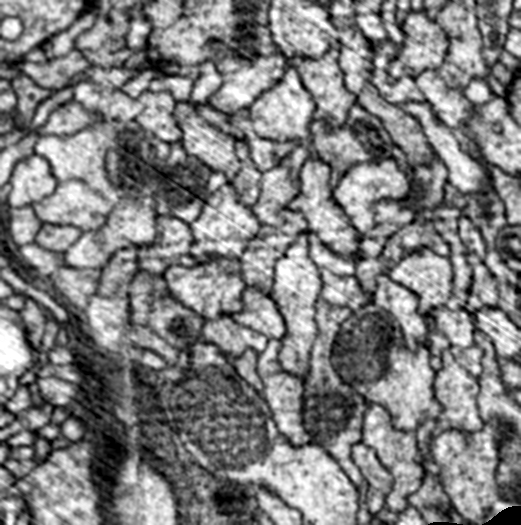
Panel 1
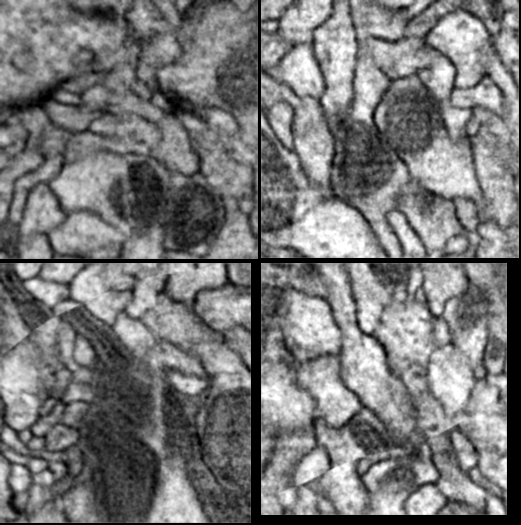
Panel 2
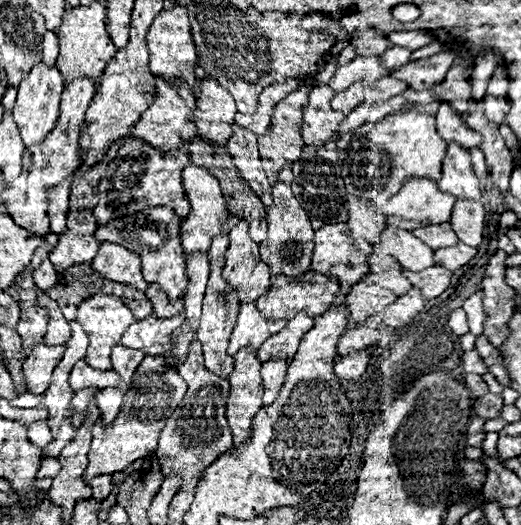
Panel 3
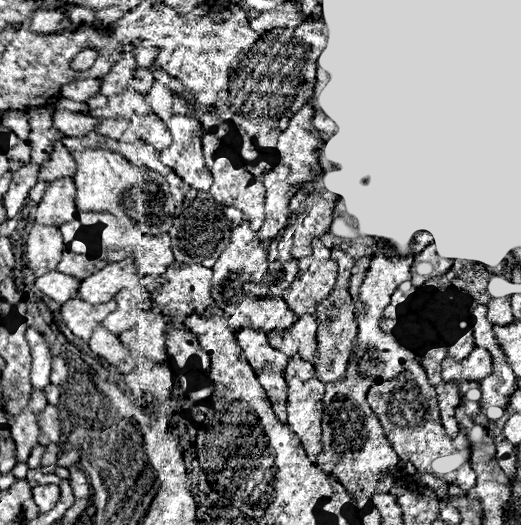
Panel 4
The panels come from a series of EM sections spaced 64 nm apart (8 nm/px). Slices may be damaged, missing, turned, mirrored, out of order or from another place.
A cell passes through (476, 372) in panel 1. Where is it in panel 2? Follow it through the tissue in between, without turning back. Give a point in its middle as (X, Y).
(497, 127)

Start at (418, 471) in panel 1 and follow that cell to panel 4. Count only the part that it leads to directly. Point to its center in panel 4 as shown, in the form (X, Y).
(420, 509)

